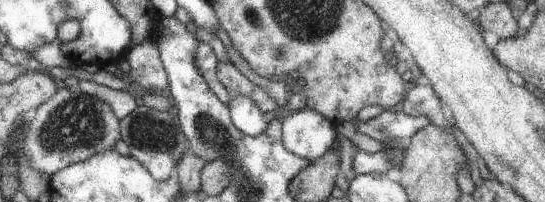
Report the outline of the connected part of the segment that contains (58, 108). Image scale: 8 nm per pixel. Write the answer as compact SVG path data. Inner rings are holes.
M60 88L31 115L31 124L24 136L25 152L29 164L41 174L51 176L71 164L89 160L101 150L113 150L117 141L121 140L120 120L113 108L78 89Z

